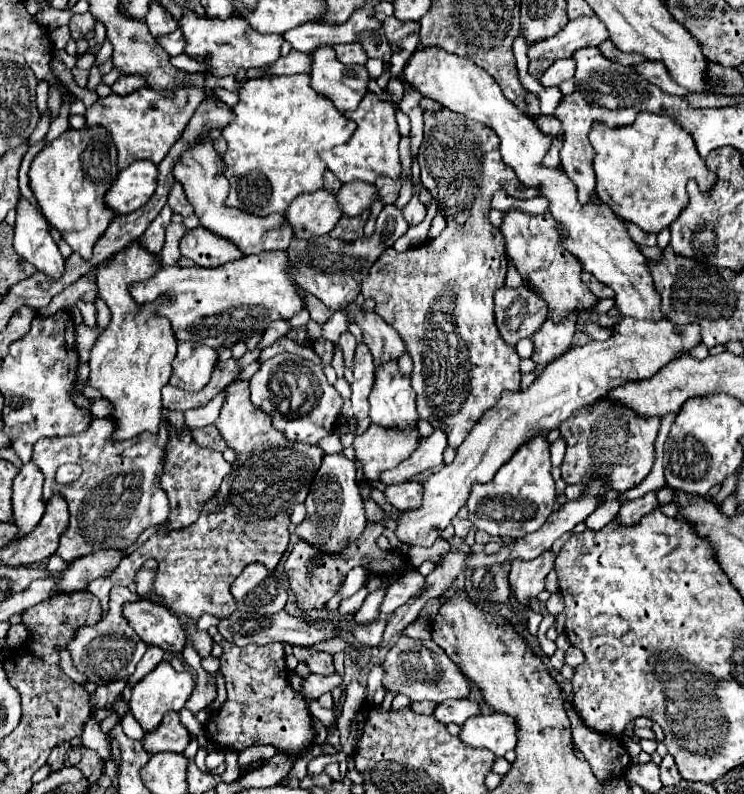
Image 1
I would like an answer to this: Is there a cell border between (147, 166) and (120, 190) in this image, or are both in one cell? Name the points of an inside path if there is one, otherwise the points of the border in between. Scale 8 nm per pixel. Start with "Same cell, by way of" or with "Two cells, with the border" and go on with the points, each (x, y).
Same cell, by way of (127, 175)

